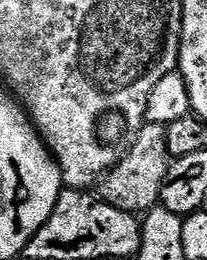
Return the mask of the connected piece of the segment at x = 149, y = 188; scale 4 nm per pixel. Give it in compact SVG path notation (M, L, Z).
M144 122L138 128L135 144L126 148L119 162L99 180L97 184L98 198L104 199L109 205L128 213L146 213L159 203L161 185L167 176L169 156L166 147L164 124Z

